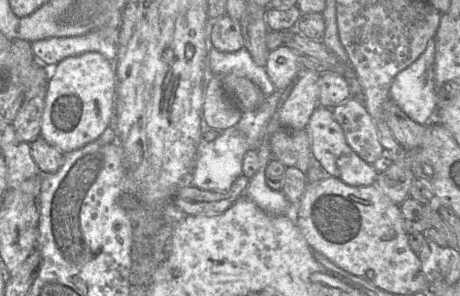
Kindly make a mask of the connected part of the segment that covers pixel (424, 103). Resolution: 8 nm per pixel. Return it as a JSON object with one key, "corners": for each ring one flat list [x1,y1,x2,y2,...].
{"corners":[[431,39,425,51,392,81,390,98,413,121,427,125,436,118,435,40]]}

